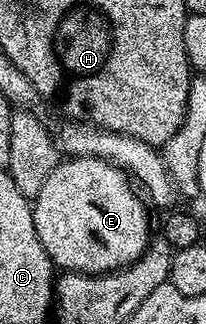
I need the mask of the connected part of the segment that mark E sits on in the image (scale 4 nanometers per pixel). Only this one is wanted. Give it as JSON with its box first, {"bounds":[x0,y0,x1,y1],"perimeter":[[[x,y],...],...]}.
{"bounds":[32,155,152,275],"perimeter":[[[91,155],[63,158],[58,166],[52,169],[52,173],[48,173],[44,185],[40,185],[40,193],[33,196],[32,206],[34,228],[40,237],[40,245],[44,245],[55,268],[63,272],[107,275],[109,271],[118,271],[121,267],[135,263],[146,252],[146,245],[152,238],[150,219],[146,216],[147,204],[143,196],[136,190],[130,176],[109,159]]]}

